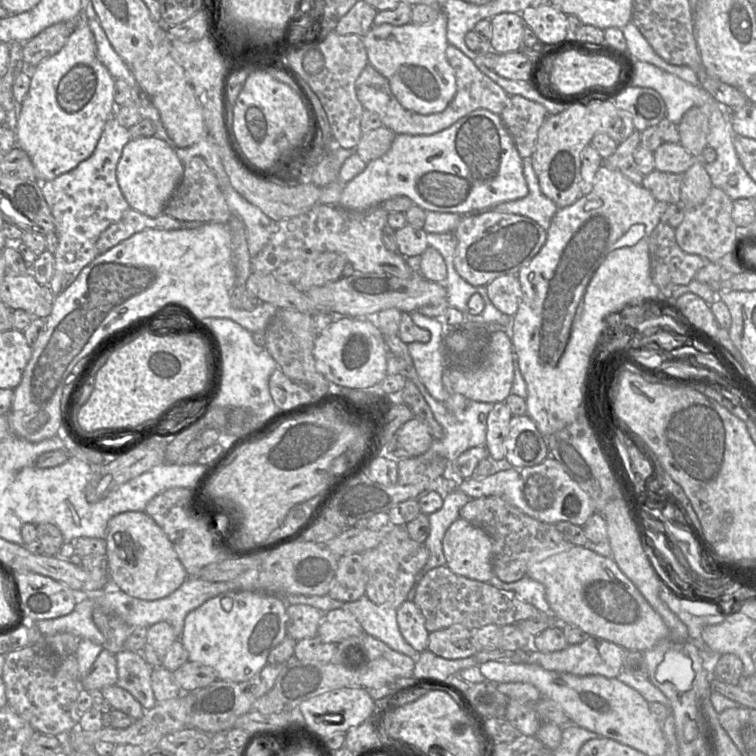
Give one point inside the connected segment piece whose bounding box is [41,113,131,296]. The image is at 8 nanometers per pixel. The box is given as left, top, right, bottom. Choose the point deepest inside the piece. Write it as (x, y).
(84, 202)

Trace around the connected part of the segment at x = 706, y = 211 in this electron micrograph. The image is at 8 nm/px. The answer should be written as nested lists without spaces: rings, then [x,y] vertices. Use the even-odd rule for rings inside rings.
[[[712,187],[706,200],[696,208],[687,208],[683,221],[675,229],[675,237],[679,247],[686,253],[696,254],[709,262],[718,262],[728,253],[735,252],[743,239],[743,232],[738,233],[738,227],[732,219],[733,200],[721,189]]]

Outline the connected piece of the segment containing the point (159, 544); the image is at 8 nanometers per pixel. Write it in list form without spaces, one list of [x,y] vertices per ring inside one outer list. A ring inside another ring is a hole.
[[[145,511],[113,516],[107,523],[105,540],[110,583],[130,596],[143,600],[164,598],[188,577],[167,534]]]

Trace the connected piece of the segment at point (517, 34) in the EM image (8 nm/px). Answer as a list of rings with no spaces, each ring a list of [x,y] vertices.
[[[500,13],[490,19],[490,43],[498,54],[519,51],[522,48],[524,23],[519,13]]]

